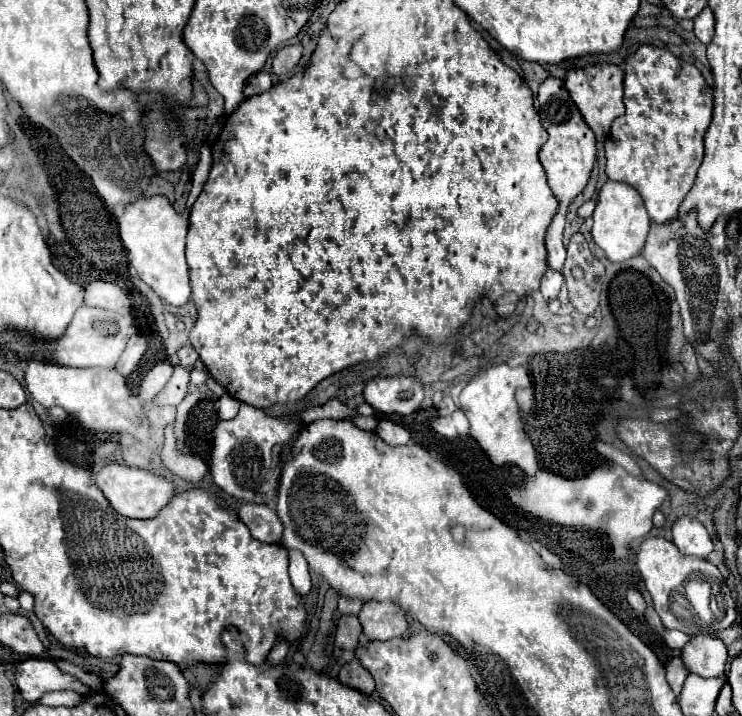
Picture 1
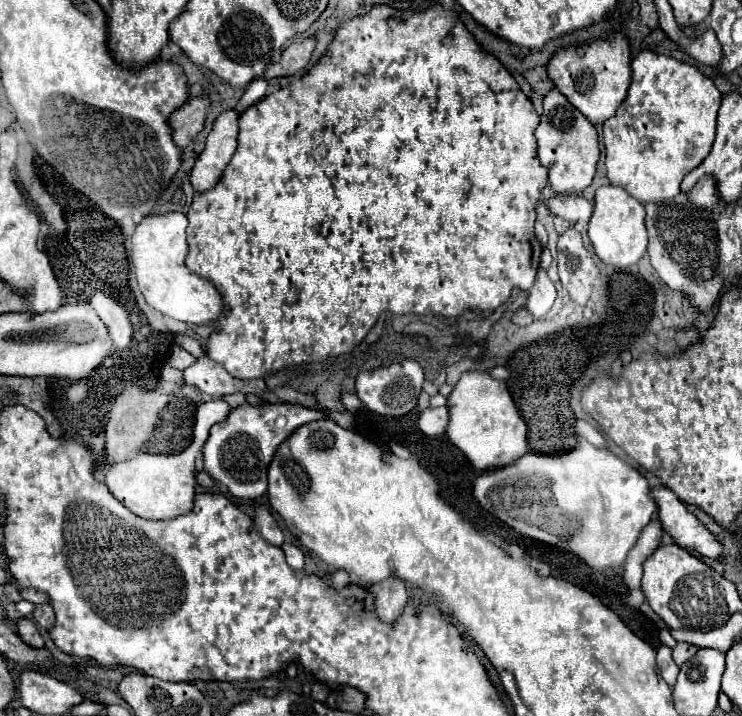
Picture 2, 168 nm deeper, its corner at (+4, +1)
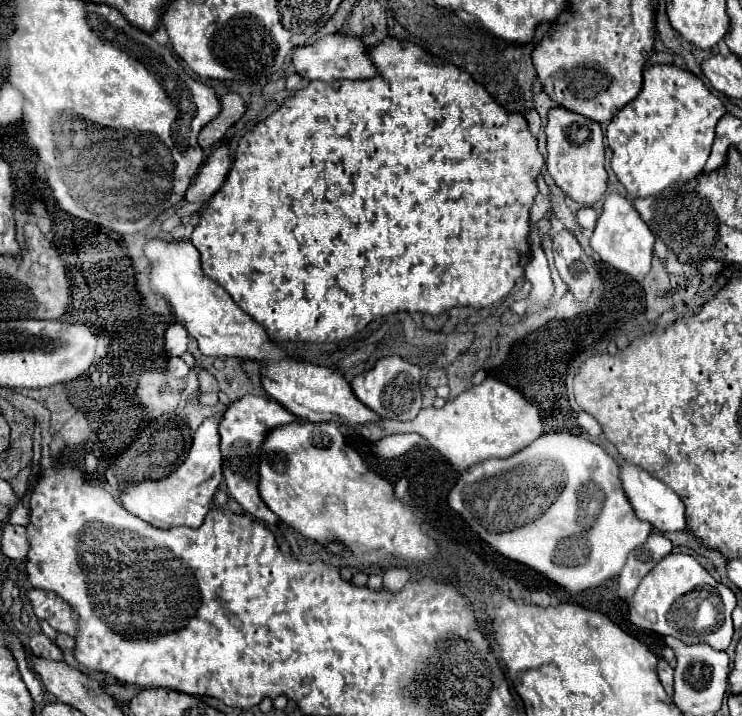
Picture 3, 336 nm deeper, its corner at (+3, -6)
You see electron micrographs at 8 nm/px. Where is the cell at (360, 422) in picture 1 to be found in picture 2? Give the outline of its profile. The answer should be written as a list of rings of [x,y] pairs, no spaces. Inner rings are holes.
[[[241,404],[231,410],[227,420],[215,424],[209,432],[207,442],[203,444],[205,468],[235,498],[243,500],[259,500],[267,492],[267,468],[275,456],[275,450],[281,442],[285,442],[299,426],[313,422],[313,420],[327,420],[329,416],[321,410],[311,410],[299,404],[265,404],[265,406],[251,406]],[[285,418],[285,426],[281,424]],[[283,436],[283,440],[281,440]]]

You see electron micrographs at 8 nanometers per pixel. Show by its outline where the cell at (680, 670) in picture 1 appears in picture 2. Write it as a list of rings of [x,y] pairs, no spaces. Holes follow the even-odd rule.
[[[661,646],[657,650],[657,666],[661,670],[661,676],[663,680],[669,684],[669,686],[675,686],[675,680],[677,680],[677,674],[679,674],[679,666],[673,662],[671,658],[671,648],[669,646]]]

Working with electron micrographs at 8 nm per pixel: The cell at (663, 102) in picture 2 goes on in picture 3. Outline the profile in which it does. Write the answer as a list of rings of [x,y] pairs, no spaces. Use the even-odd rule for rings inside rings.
[[[652,65],[644,71],[644,87],[640,95],[624,105],[606,129],[608,147],[612,149],[612,169],[630,197],[648,197],[676,183],[690,181],[702,173],[714,143],[716,123],[724,117],[724,103],[694,73],[676,65]]]

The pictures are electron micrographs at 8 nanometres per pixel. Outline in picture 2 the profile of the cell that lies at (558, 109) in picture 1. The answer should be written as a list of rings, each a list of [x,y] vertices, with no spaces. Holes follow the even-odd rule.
[[[549,90],[543,98],[541,122],[535,130],[537,156],[549,172],[549,186],[553,194],[573,194],[585,190],[595,174],[599,160],[599,138],[595,126],[557,90]]]

